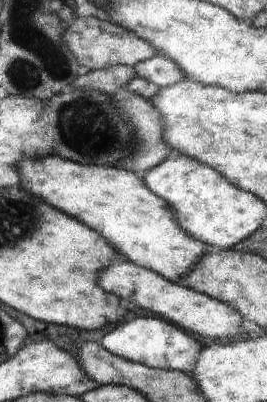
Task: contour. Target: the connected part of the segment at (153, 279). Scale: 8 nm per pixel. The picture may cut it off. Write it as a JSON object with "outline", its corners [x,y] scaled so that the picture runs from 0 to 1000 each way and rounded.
{"outline":[[[446,644],[382,679],[375,706],[408,726],[434,729],[483,764],[528,764],[543,774],[592,779],[610,794],[700,818],[704,828],[760,838],[813,838],[850,843],[910,826],[903,816],[906,781],[873,761],[745,729],[742,721],[670,704],[637,701],[581,679],[569,669],[528,664],[494,649]]]}

